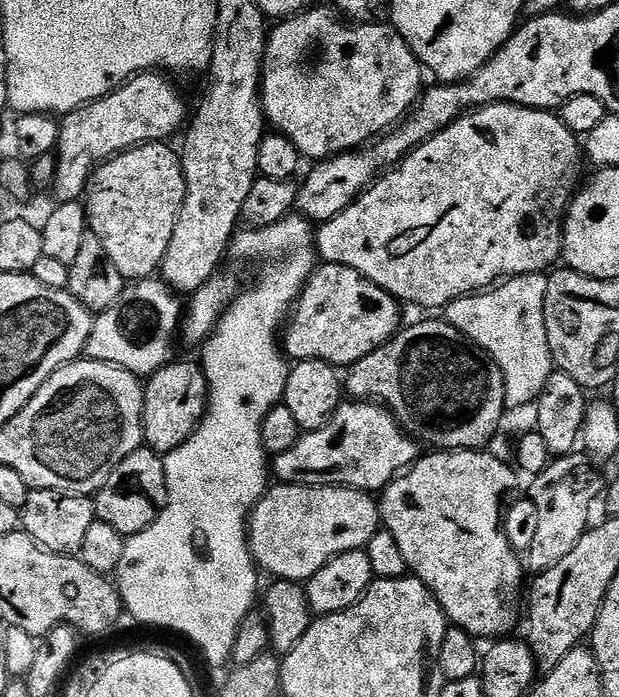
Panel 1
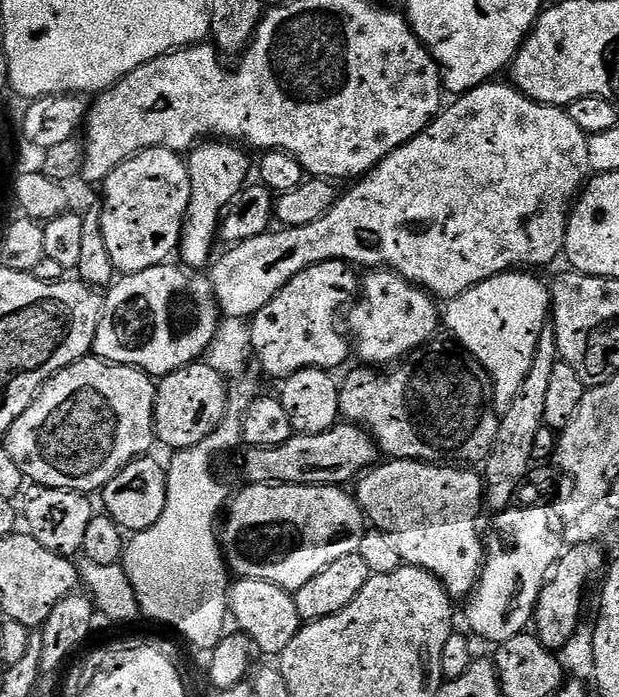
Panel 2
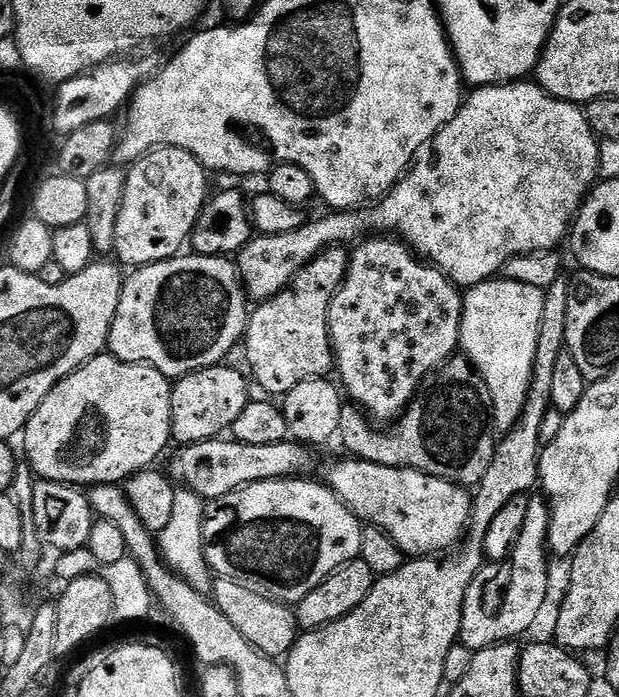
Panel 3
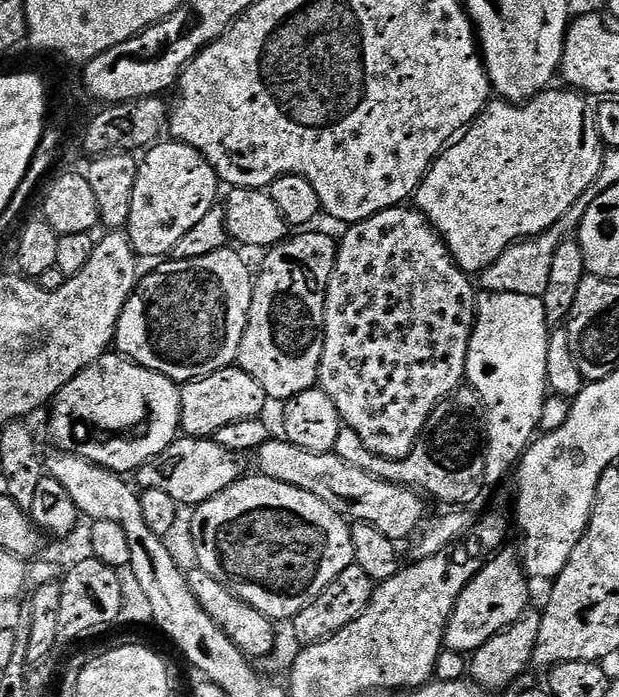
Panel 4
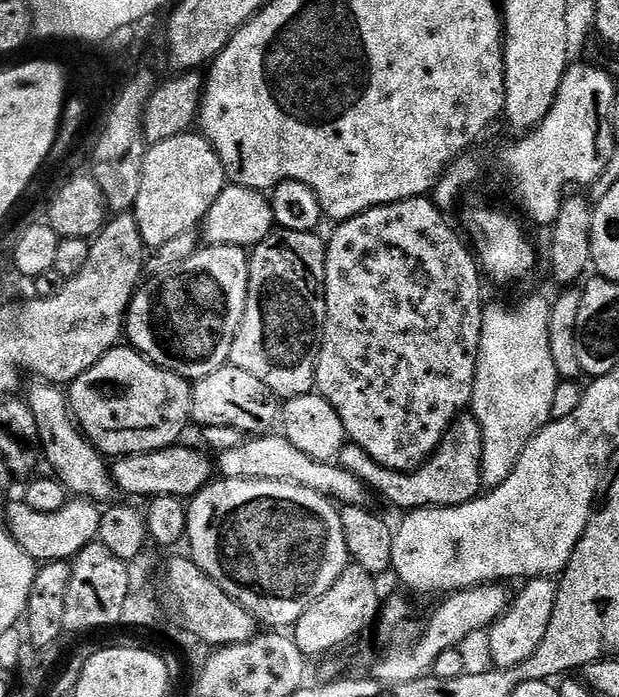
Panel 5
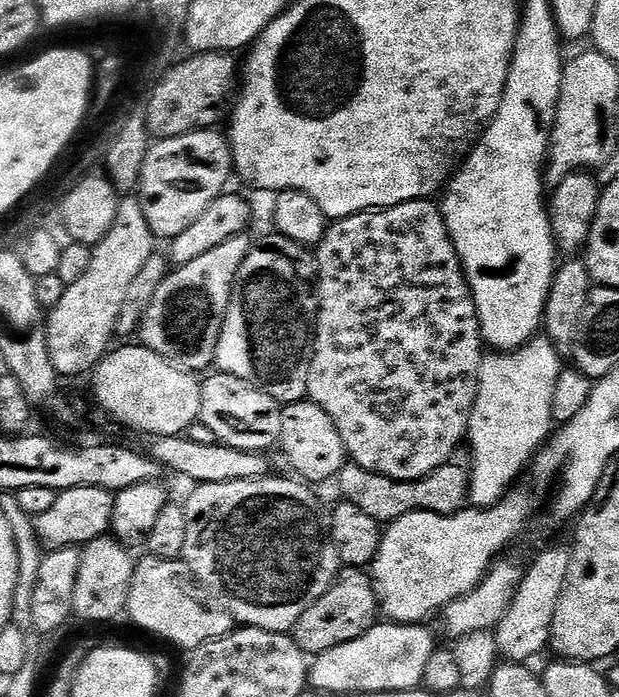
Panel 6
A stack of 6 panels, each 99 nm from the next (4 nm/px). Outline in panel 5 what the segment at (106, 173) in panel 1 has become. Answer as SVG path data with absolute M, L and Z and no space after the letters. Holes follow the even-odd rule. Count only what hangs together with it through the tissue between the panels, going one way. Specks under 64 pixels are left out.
M189 130L151 145L144 155L142 187L134 209L145 249L154 250L177 234L186 234L203 225L205 214L214 206L214 198L222 194L224 187L226 177L222 162L212 143L202 134Z

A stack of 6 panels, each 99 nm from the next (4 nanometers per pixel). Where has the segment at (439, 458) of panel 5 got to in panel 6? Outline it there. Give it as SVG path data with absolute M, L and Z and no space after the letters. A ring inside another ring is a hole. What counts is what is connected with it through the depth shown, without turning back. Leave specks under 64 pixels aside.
M453 458L420 480L386 478L382 474L374 474L362 466L348 462L345 463L338 477L340 492L344 495L341 497L347 503L359 506L365 514L370 514L370 518L379 520L384 526L411 512L433 512L452 516L456 512L463 512L469 503L470 468L467 463L459 464L458 461L459 459Z

